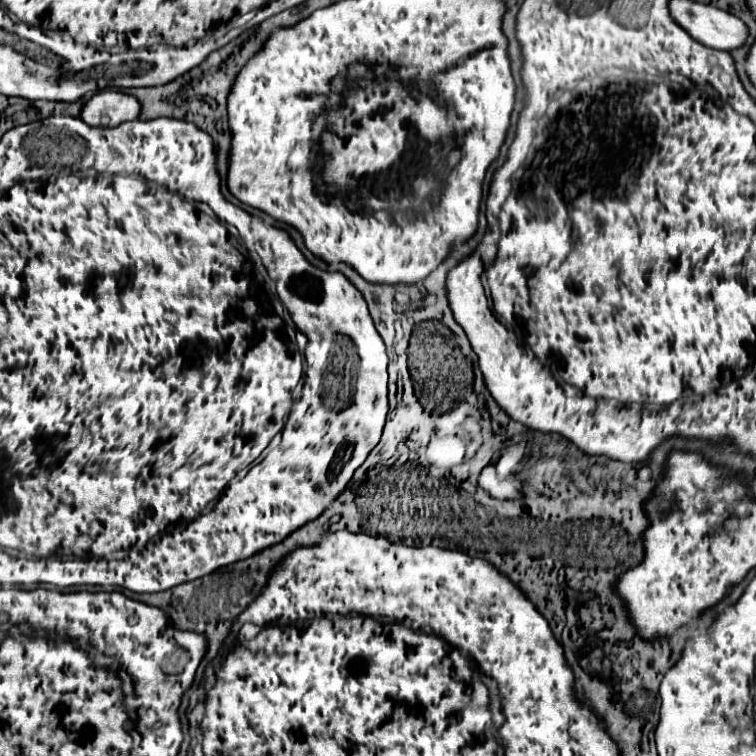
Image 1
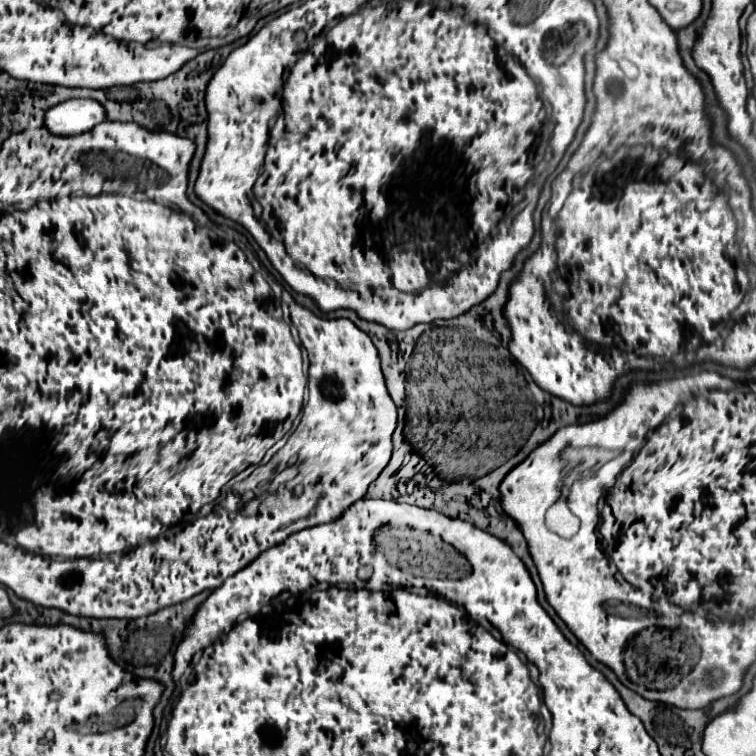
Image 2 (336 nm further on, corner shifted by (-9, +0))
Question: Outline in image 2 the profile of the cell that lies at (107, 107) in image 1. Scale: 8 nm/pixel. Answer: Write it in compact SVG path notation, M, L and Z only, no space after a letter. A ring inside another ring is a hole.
M70 99L46 113L46 127L56 135L84 133L104 121L104 107L94 99Z

